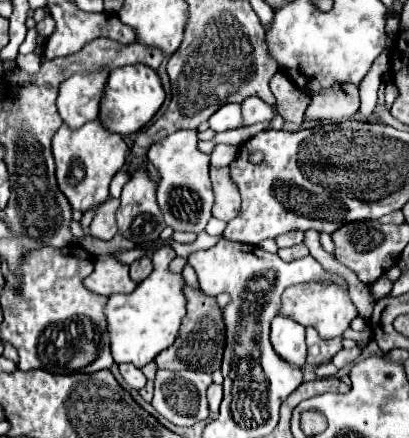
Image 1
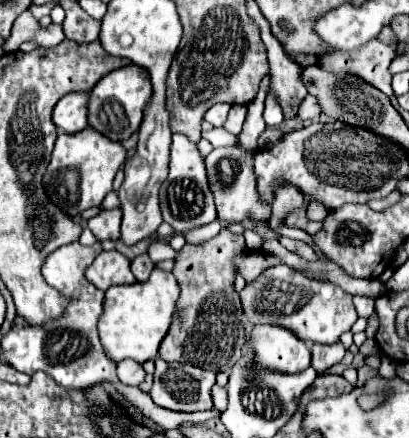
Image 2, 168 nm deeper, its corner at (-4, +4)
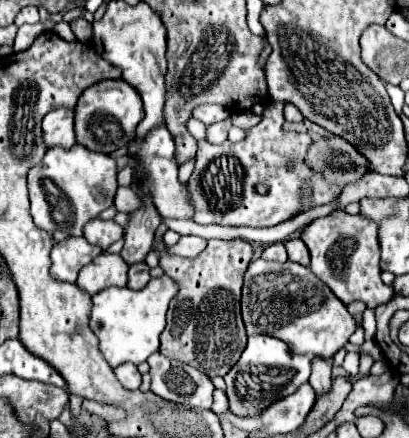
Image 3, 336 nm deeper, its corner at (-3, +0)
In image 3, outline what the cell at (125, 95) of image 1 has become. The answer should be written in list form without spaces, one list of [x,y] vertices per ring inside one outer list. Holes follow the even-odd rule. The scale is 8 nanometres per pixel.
[[[122,78],[118,80],[104,80],[96,86],[84,90],[78,98],[74,108],[74,130],[78,144],[86,146],[88,150],[112,154],[114,150],[126,146],[136,136],[136,126],[144,118],[140,94]]]

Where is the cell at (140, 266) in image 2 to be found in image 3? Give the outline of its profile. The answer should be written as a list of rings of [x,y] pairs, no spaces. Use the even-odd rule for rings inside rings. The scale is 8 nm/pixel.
[[[140,262],[140,264],[132,264],[130,266],[130,270],[128,270],[128,288],[132,288],[132,290],[140,290],[140,288],[144,288],[146,284],[148,284],[148,280],[150,280],[150,274],[148,274],[148,266],[144,264],[144,262]]]

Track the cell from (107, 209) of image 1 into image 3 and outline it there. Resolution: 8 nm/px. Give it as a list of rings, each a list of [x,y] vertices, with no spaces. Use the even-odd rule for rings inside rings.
[[[96,218],[94,222],[88,222],[84,226],[84,238],[102,250],[106,250],[110,244],[120,240],[124,236],[122,226],[118,226],[114,220],[100,220]]]

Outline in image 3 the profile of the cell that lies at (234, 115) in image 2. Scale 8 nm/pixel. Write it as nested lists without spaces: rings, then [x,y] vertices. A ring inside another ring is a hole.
[[[224,120],[224,122],[216,122],[216,124],[210,124],[206,128],[206,140],[210,144],[222,144],[228,136],[228,130],[232,126],[232,120]]]

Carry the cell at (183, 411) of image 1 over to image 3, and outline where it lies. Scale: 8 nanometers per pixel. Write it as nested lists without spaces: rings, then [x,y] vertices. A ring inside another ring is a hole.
[[[160,352],[148,358],[152,392],[164,400],[178,402],[192,408],[210,408],[212,406],[212,380],[200,370],[166,358]]]

